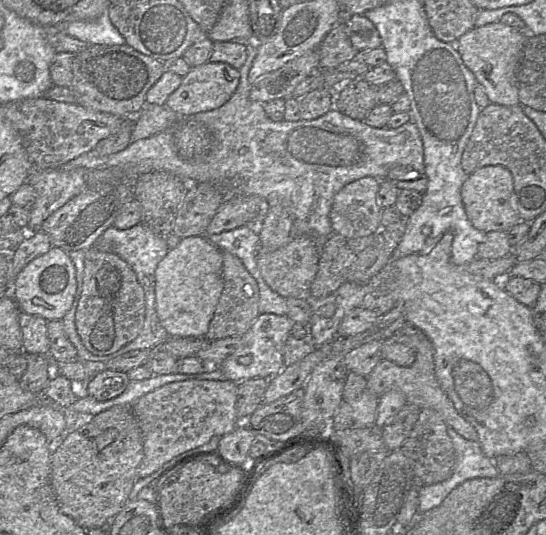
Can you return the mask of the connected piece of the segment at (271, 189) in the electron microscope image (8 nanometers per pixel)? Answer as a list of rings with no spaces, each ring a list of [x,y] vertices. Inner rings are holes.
[[[254,40],[246,44],[247,58],[239,68],[240,81],[230,99],[214,110],[180,117],[193,119],[203,124],[212,133],[213,146],[205,156],[192,160],[180,157],[174,144],[172,130],[164,130],[148,138],[132,142],[125,149],[110,155],[100,156],[92,149],[64,163],[60,168],[63,170],[80,167],[87,169],[121,168],[127,172],[129,181],[134,181],[139,175],[150,171],[166,171],[188,183],[212,183],[222,189],[226,196],[232,193],[258,195],[265,199],[269,207],[281,207],[287,211],[294,220],[297,237],[300,235],[310,237],[318,247],[319,254],[324,243],[333,234],[330,210],[333,198],[341,188],[367,176],[385,180],[389,170],[397,165],[411,167],[418,173],[424,172],[423,142],[413,121],[407,121],[398,128],[376,128],[366,124],[364,120],[353,119],[334,108],[312,120],[272,121],[264,111],[264,103],[249,98],[252,84],[249,83],[248,74],[257,54],[258,45]]]

